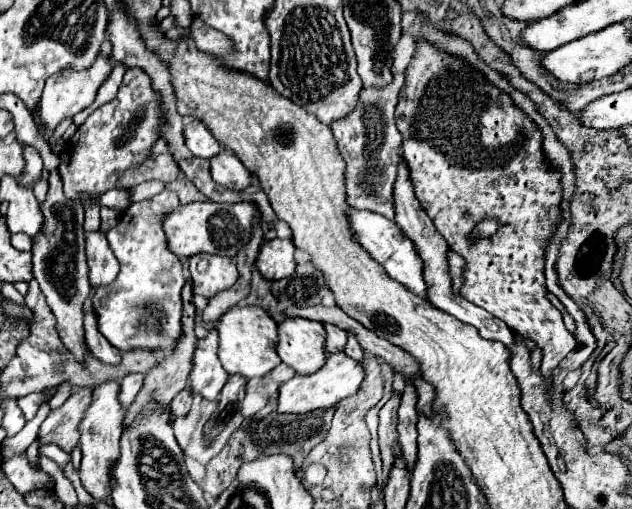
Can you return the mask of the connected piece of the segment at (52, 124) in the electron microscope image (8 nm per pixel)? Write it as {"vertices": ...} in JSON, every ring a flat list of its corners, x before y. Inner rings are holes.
{"vertices":[[98,57,94,61,94,65,86,71,62,71,62,73,46,79,44,93,42,93,42,99,38,103,38,117,40,117,40,123,44,125,44,135,42,137,46,141,54,135,54,129,58,127,60,121,64,121,68,117,74,117,76,113,80,113,82,109,86,109,94,101,98,87,108,79,110,71,112,71,112,67,110,67,108,59]]}

